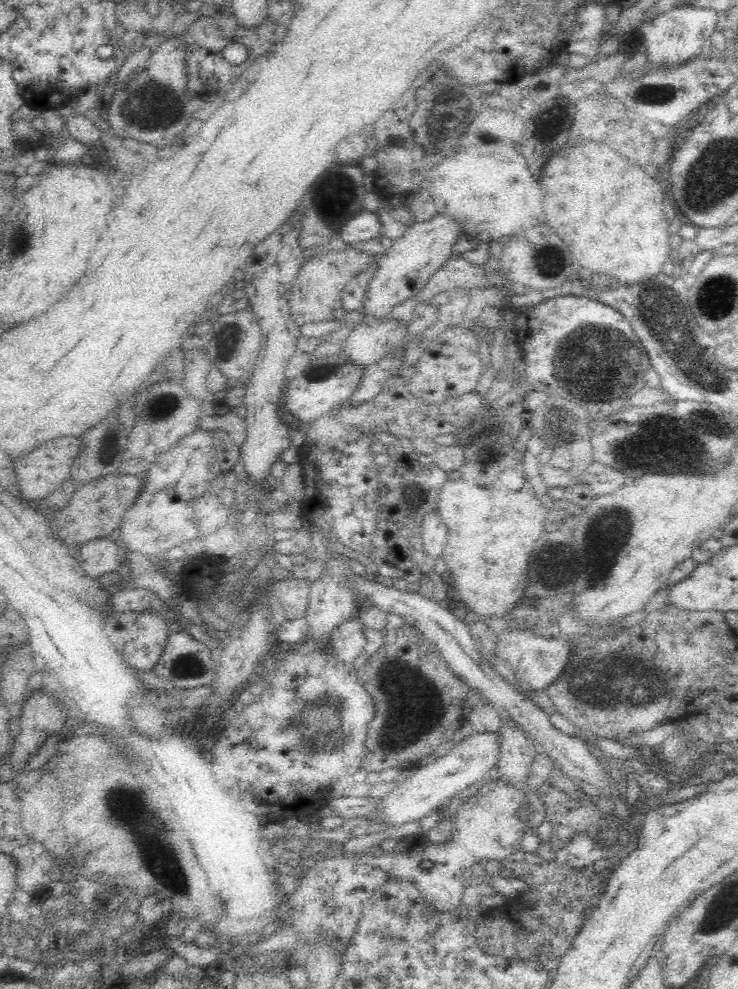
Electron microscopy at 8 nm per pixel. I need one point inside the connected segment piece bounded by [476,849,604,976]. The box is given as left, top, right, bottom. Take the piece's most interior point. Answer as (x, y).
(539, 923)

